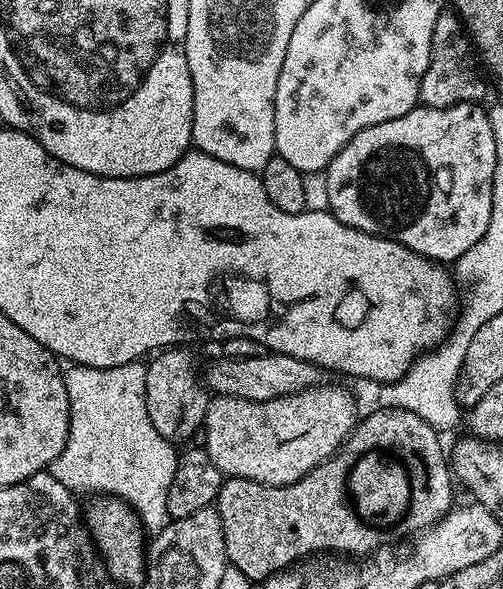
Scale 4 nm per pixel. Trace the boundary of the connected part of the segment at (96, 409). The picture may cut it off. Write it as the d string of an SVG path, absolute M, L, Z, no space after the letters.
M138 360L115 368L91 368L90 366L70 365L64 371L67 400L69 401L69 435L61 455L49 465L48 473L59 480L69 490L80 492L84 486L97 490L98 495L122 498L133 507L141 525L146 531L156 532L168 526L171 519L167 512L167 492L175 476L179 450L151 424L147 416L145 399L146 363Z

